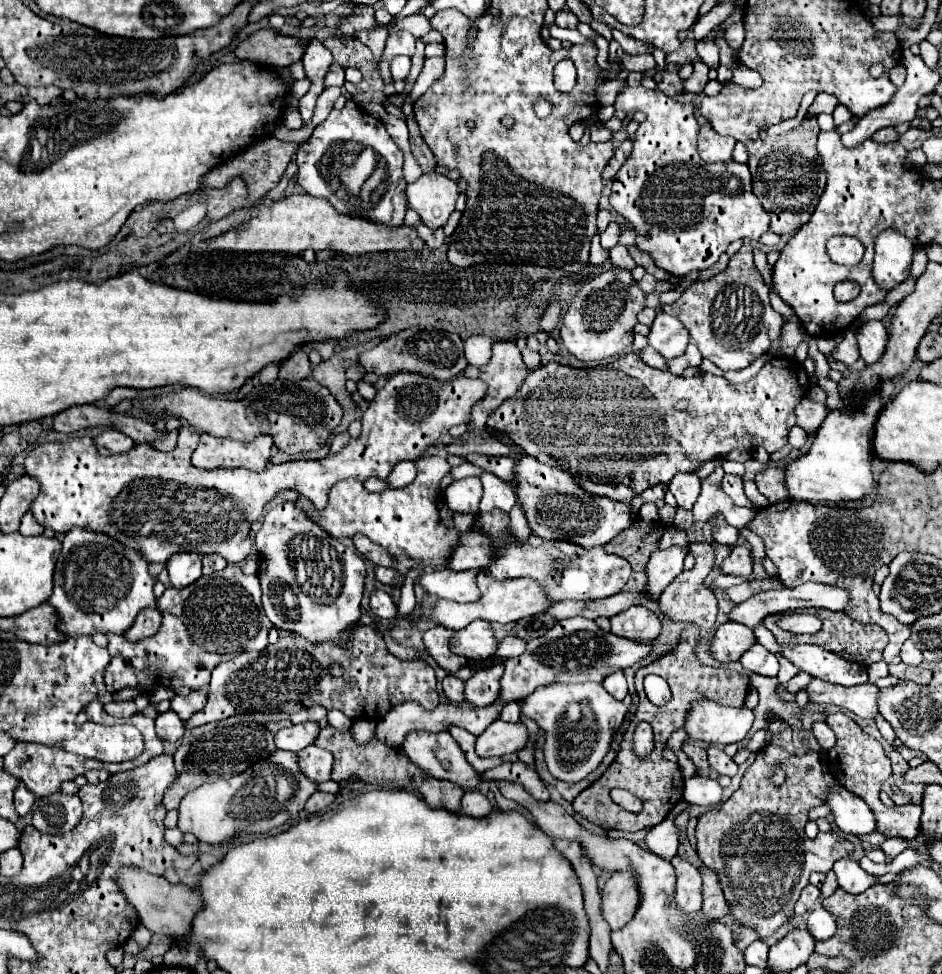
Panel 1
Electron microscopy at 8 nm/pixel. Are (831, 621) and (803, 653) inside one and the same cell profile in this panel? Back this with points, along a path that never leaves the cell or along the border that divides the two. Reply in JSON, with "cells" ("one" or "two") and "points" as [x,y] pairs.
{"cells":"two","points":[[780,644],[813,644],[821,646],[850,662],[867,667]]}

